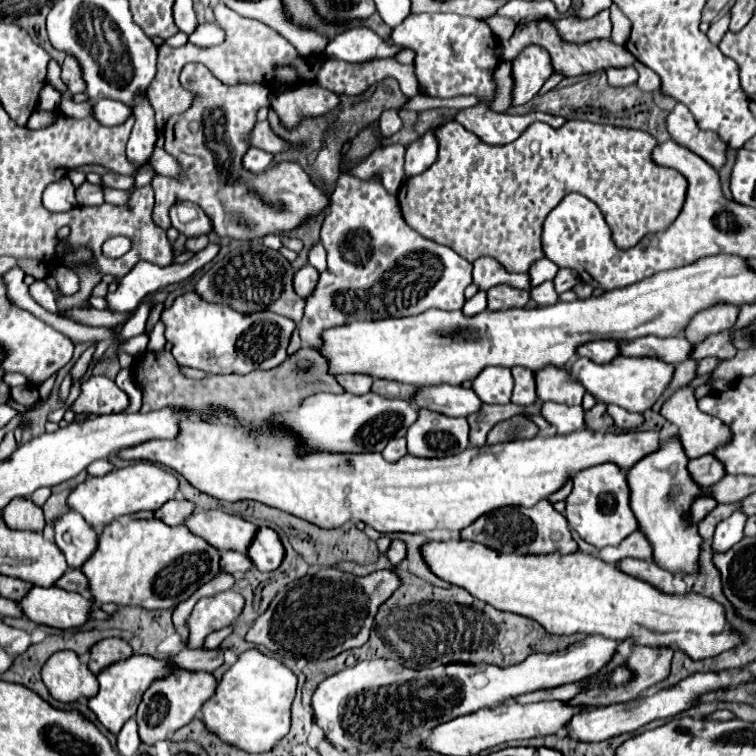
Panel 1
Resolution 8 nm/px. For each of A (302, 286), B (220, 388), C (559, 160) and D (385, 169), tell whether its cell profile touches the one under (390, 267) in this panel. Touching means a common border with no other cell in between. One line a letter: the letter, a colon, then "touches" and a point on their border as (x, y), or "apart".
A: touches (315, 287)
B: touches (310, 346)
C: touches (426, 236)
D: touches (373, 179)

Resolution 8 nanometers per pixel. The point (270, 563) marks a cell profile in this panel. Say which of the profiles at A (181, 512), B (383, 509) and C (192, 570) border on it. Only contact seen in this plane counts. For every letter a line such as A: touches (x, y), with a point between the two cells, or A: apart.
A: apart
B: apart
C: apart

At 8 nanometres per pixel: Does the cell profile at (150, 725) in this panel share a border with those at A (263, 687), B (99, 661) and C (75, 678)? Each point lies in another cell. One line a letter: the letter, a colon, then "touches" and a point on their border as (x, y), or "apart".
A: touches (208, 698)
B: apart
C: apart

